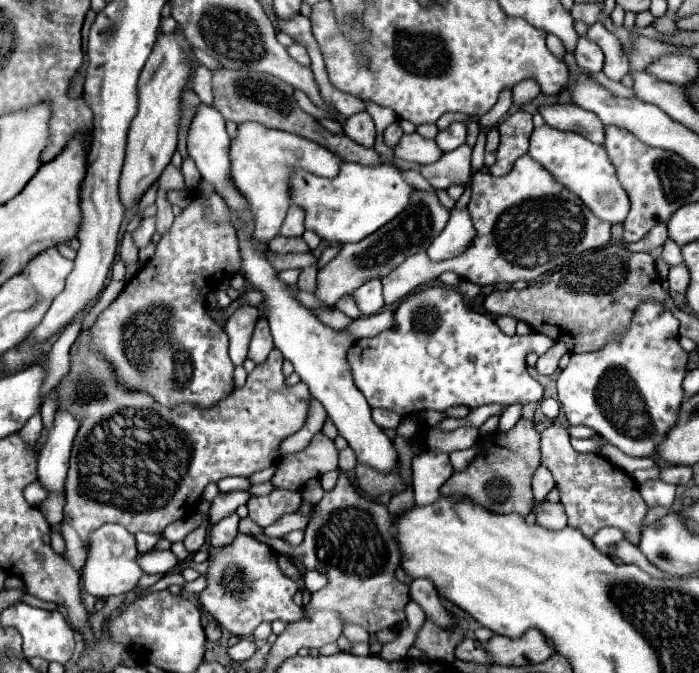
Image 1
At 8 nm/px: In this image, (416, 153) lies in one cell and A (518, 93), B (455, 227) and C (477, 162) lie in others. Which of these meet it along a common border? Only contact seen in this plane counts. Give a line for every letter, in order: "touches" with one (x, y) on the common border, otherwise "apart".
A: apart
B: apart
C: apart

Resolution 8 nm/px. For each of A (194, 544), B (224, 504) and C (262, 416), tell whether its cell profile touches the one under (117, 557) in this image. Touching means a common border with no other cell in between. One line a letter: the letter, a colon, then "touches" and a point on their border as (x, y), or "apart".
A: apart
B: apart
C: touches (96, 529)

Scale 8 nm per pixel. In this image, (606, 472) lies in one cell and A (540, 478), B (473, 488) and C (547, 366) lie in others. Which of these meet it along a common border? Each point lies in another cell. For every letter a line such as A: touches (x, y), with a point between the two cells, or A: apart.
A: touches (550, 472)
B: touches (539, 449)
C: apart

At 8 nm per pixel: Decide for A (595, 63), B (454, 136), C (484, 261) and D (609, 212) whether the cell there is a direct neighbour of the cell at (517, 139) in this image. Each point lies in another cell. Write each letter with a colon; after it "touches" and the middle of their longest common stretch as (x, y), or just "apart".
A: apart
B: apart
C: touches (510, 169)
D: touches (529, 140)

